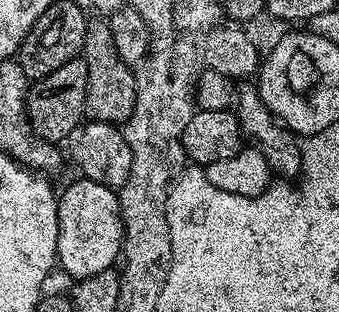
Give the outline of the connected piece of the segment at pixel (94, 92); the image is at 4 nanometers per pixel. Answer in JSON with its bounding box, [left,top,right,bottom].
[83,20,137,126]

